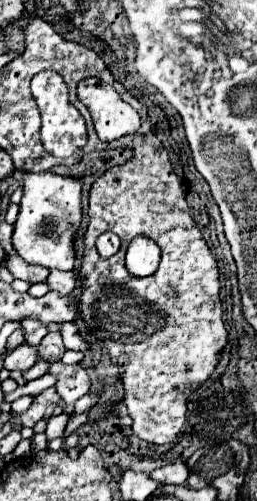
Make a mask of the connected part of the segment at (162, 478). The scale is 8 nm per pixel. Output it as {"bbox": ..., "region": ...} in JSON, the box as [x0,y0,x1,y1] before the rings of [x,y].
{"bbox":[150,462,188,484],"region":[[[174,462],[168,464],[164,468],[158,468],[150,474],[152,480],[156,480],[158,484],[186,484],[188,478],[188,468],[184,462]]]}

